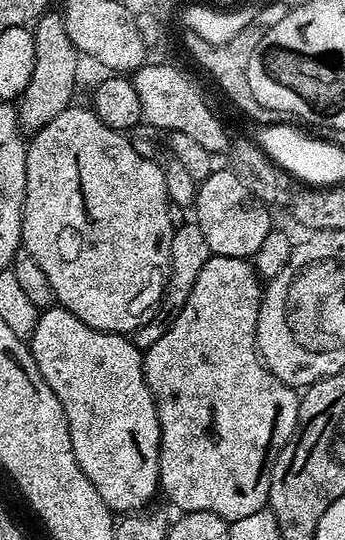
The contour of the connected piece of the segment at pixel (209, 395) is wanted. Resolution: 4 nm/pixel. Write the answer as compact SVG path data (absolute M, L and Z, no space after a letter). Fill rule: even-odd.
M212 255L165 335L143 353L143 374L159 416L159 488L183 513L209 511L230 523L265 508L275 460L297 427L300 394L267 370L255 346L262 298L261 278L248 258Z

